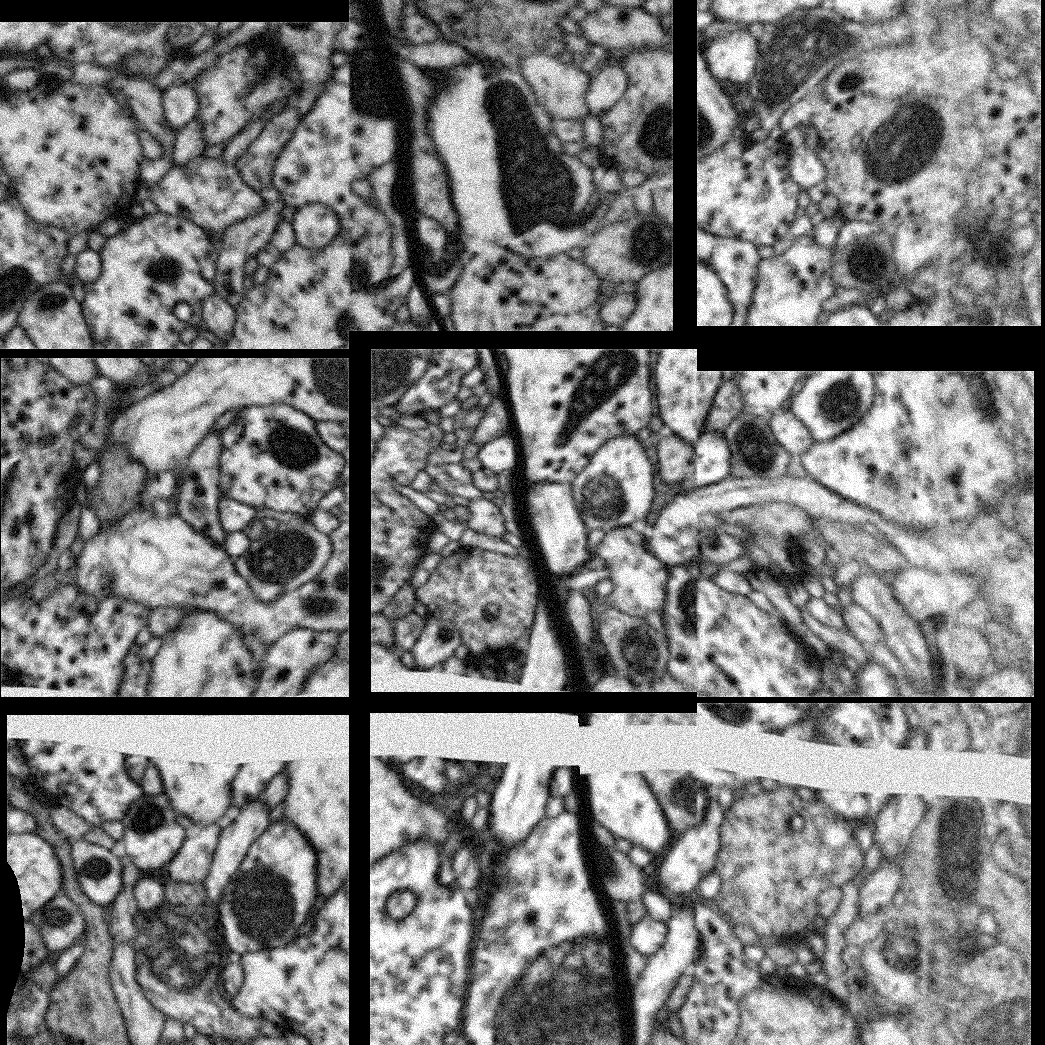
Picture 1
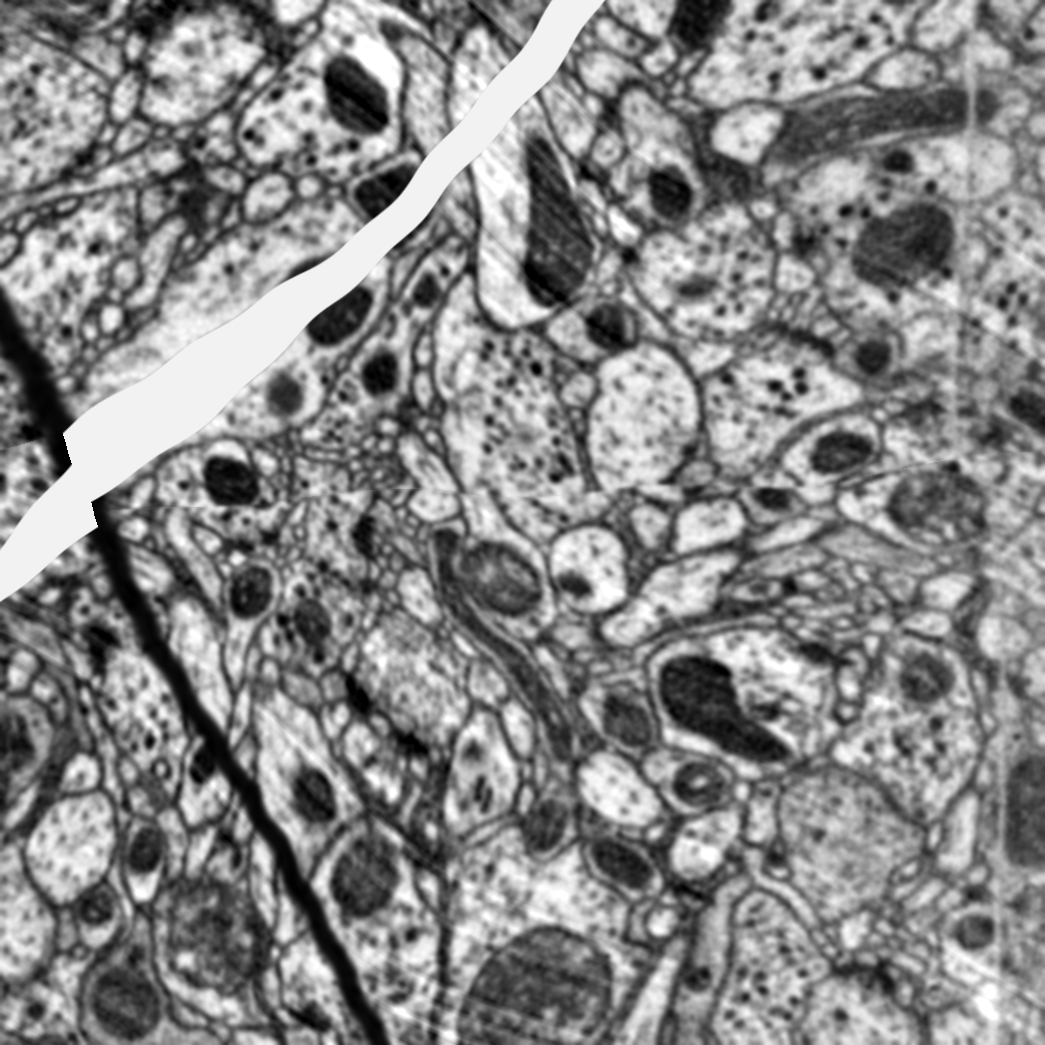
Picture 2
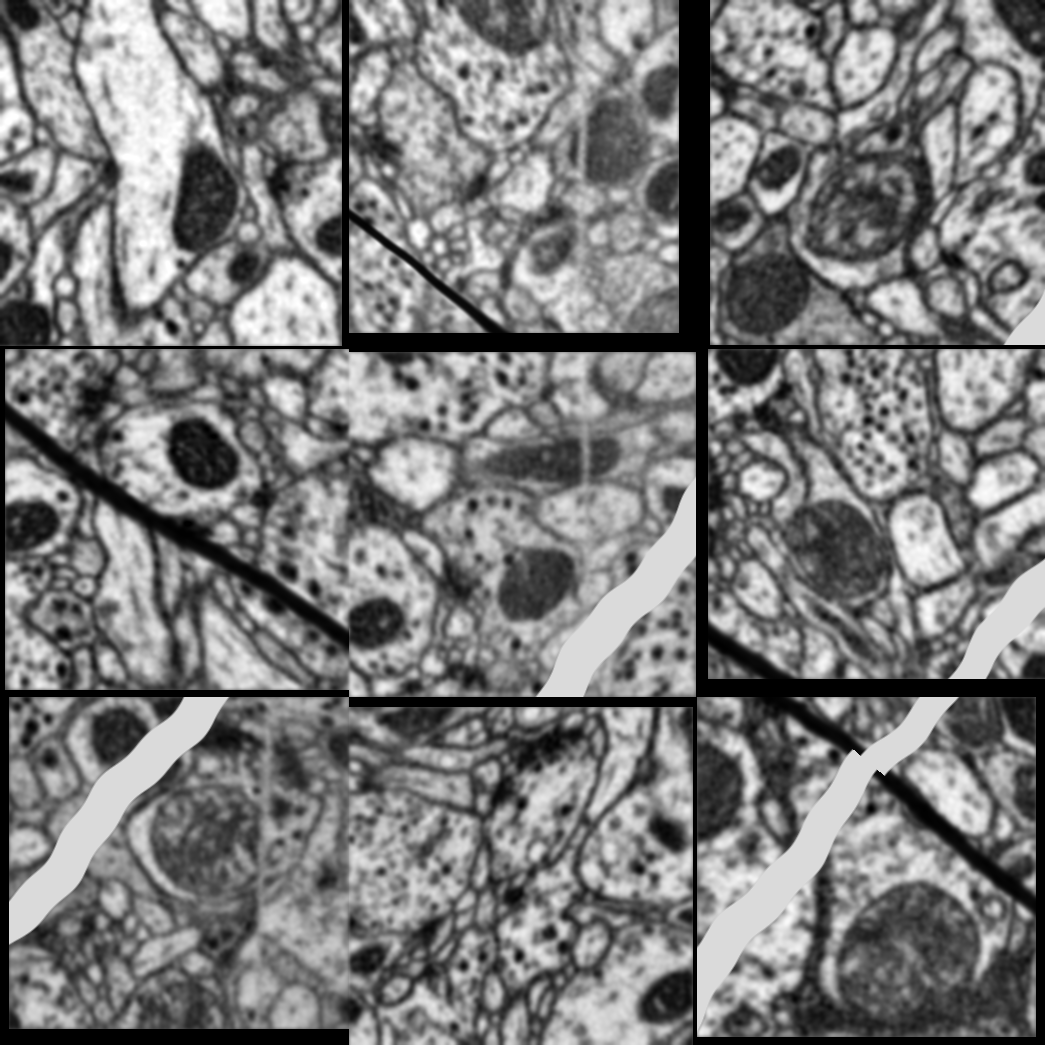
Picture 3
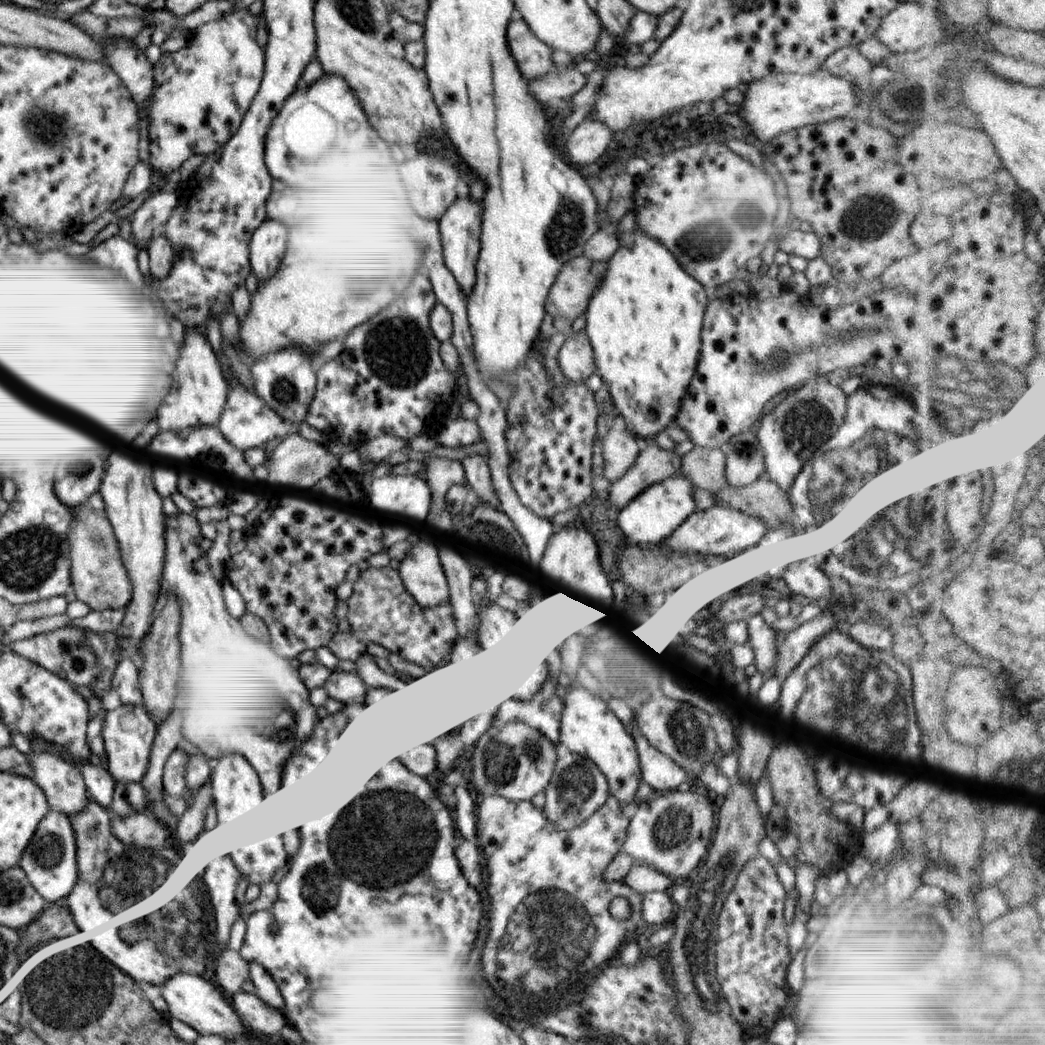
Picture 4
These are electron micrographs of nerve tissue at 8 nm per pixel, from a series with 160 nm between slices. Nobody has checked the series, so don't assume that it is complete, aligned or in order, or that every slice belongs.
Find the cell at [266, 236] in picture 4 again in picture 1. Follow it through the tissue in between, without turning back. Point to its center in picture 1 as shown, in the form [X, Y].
[315, 227]

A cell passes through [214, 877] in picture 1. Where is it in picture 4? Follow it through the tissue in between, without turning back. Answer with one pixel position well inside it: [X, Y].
[227, 886]

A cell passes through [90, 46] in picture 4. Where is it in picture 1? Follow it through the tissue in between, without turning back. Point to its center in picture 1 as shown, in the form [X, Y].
[144, 97]

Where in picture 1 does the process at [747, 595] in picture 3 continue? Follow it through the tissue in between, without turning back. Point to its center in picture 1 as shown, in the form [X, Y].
[487, 520]

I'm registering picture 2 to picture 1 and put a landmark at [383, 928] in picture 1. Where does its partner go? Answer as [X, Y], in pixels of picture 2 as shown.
[357, 944]

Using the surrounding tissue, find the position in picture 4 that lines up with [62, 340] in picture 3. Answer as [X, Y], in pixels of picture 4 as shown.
[446, 352]

